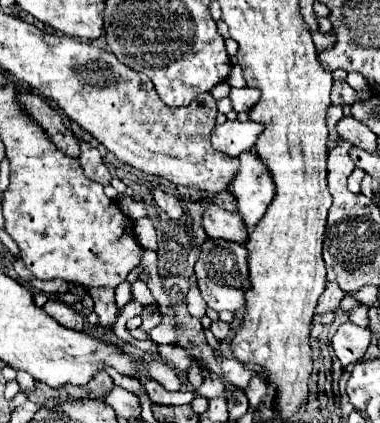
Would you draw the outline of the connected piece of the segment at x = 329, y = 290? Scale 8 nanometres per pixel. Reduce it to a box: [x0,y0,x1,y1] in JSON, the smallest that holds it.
[316,282,344,316]

